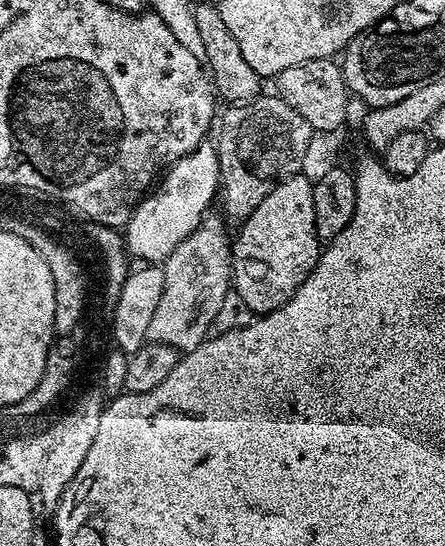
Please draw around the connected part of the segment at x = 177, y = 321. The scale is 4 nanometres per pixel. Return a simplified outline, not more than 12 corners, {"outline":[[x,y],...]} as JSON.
{"outline":[[226,220],[163,260],[150,344],[193,351],[233,281]]}

